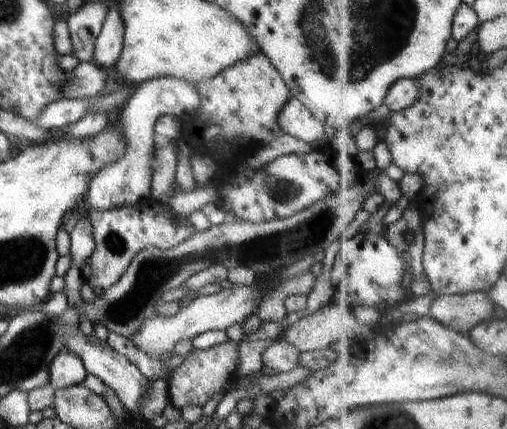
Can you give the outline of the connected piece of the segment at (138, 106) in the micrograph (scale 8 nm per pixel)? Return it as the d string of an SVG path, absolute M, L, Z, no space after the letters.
M159 77L139 84L134 95L119 109L121 119L119 122L124 127L122 135L126 139L128 151L120 161L106 165L90 179L88 191L83 199L84 211L92 211L92 209L108 211L126 205L134 207L140 201L150 199L152 157L158 139L155 133L156 119L164 114L174 115L174 117L194 115L200 104L200 95L196 87L180 78Z

